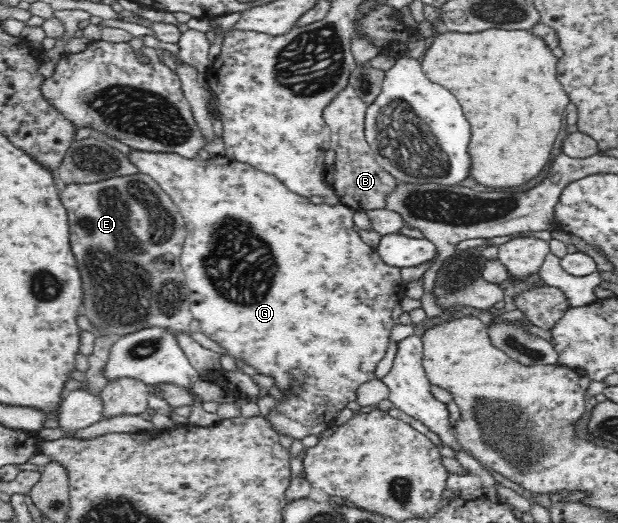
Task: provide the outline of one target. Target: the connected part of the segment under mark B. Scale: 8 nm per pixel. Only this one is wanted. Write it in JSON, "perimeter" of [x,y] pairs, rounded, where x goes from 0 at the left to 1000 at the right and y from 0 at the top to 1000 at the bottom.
{"perimeter":[[[565,163],[553,168],[523,207],[523,228],[536,252],[536,283],[545,293],[537,359],[552,388],[576,403],[620,398],[623,373],[636,367],[644,350],[644,344],[610,312],[612,302],[592,268],[589,233],[594,207],[595,199]]]}

